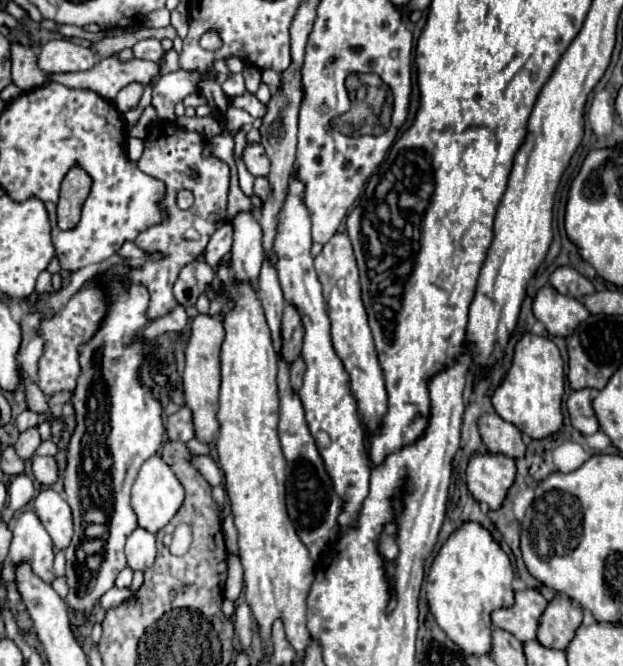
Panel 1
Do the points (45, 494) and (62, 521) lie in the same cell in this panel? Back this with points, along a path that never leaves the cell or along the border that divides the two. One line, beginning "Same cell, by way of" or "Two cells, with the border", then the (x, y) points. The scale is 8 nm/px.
Same cell, by way of (56, 518)

